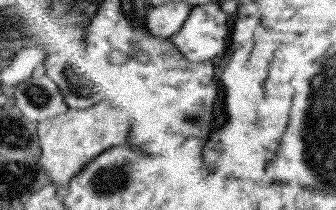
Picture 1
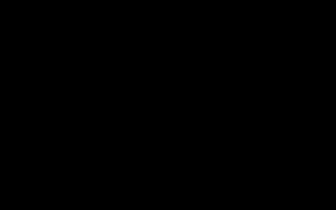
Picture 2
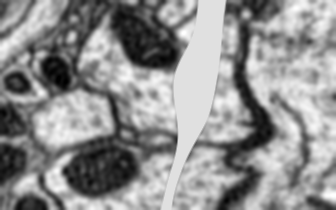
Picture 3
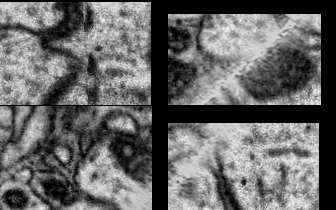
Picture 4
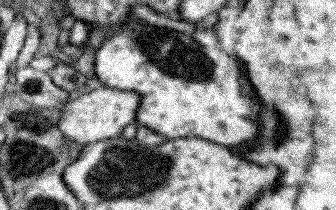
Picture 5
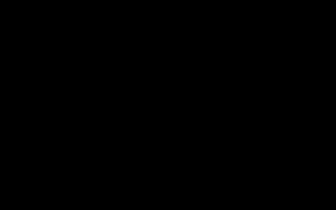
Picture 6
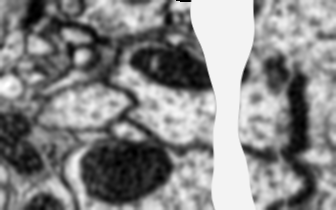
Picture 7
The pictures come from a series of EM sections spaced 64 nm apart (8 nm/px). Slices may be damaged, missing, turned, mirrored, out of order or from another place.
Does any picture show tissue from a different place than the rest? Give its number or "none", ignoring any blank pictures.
none

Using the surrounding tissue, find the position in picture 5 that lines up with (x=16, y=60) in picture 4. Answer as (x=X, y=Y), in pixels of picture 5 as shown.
(x=197, y=171)

